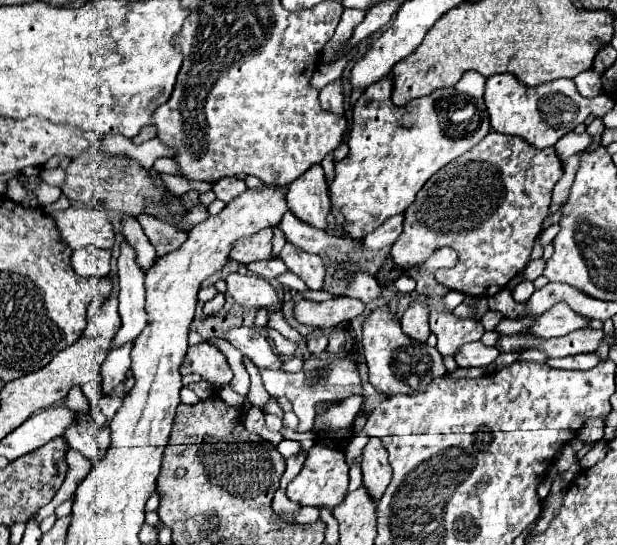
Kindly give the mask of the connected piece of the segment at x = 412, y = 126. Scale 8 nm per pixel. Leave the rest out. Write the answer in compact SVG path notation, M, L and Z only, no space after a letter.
M466 73L458 85L414 99L406 107L392 103L392 85L392 77L384 77L354 103L350 151L336 163L336 177L330 185L330 201L342 211L344 229L354 239L366 237L388 217L404 213L438 169L470 151L490 131L484 105L486 79L478 73Z

